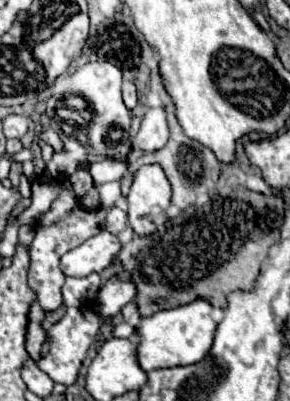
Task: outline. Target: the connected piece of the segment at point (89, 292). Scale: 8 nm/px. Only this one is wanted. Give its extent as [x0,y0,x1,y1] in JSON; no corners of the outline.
[37,273,101,385]

